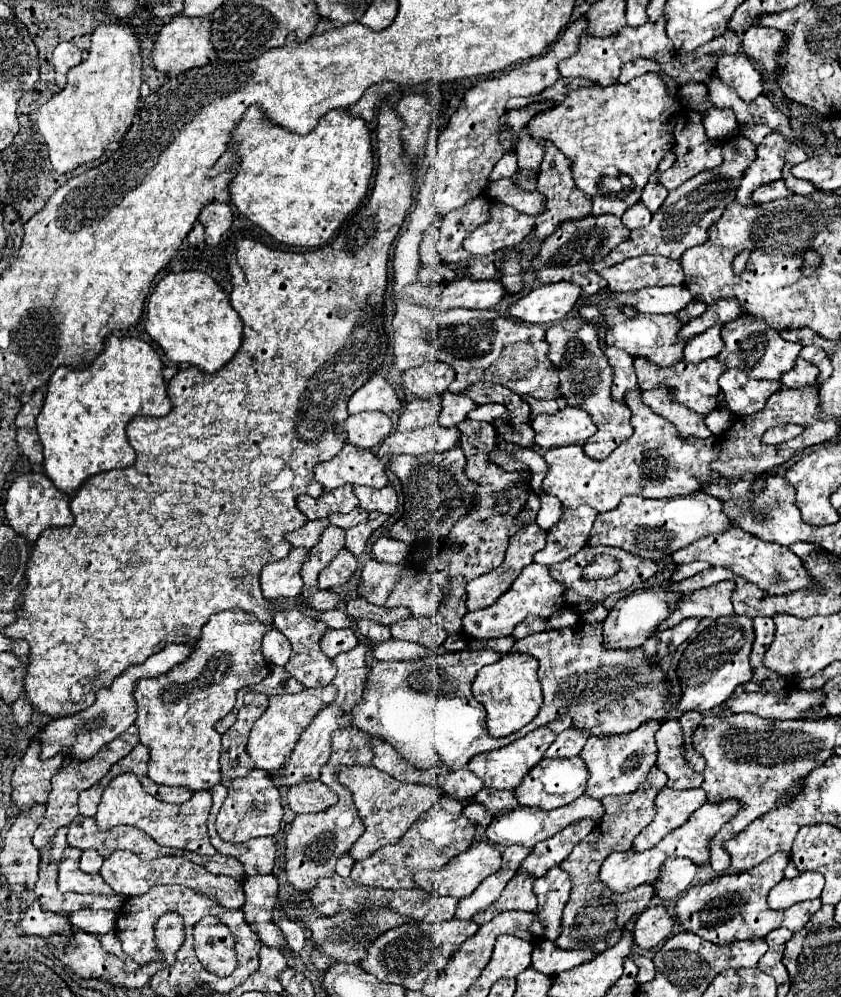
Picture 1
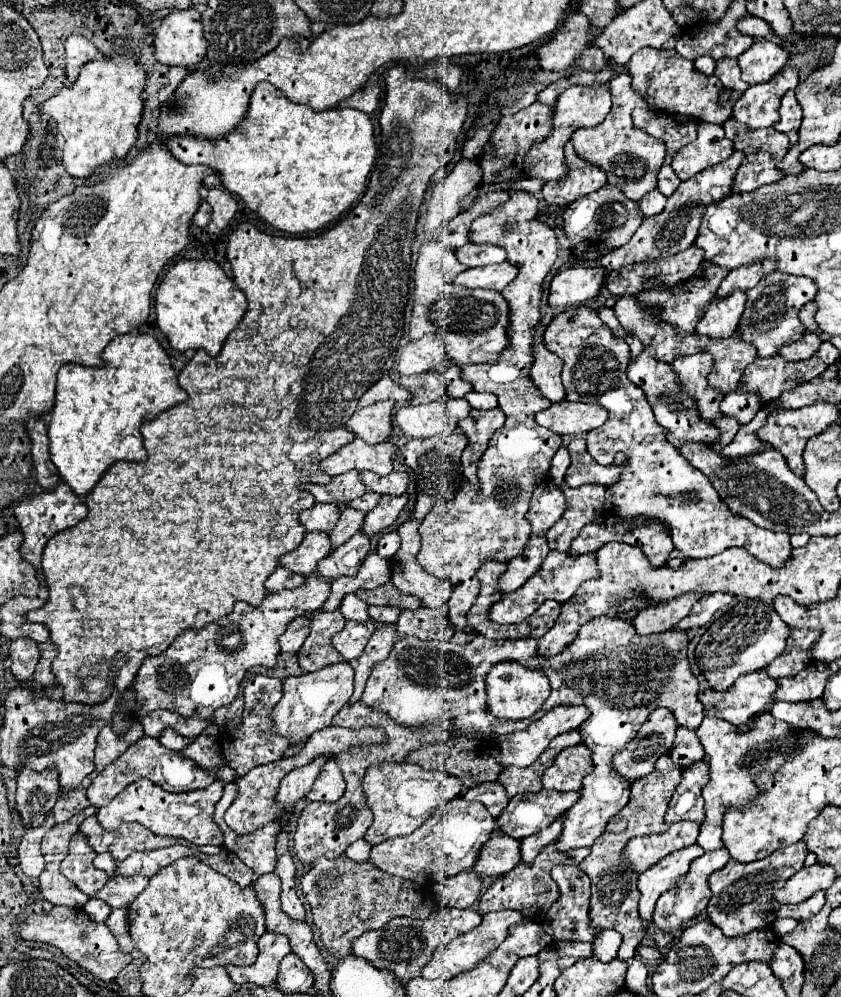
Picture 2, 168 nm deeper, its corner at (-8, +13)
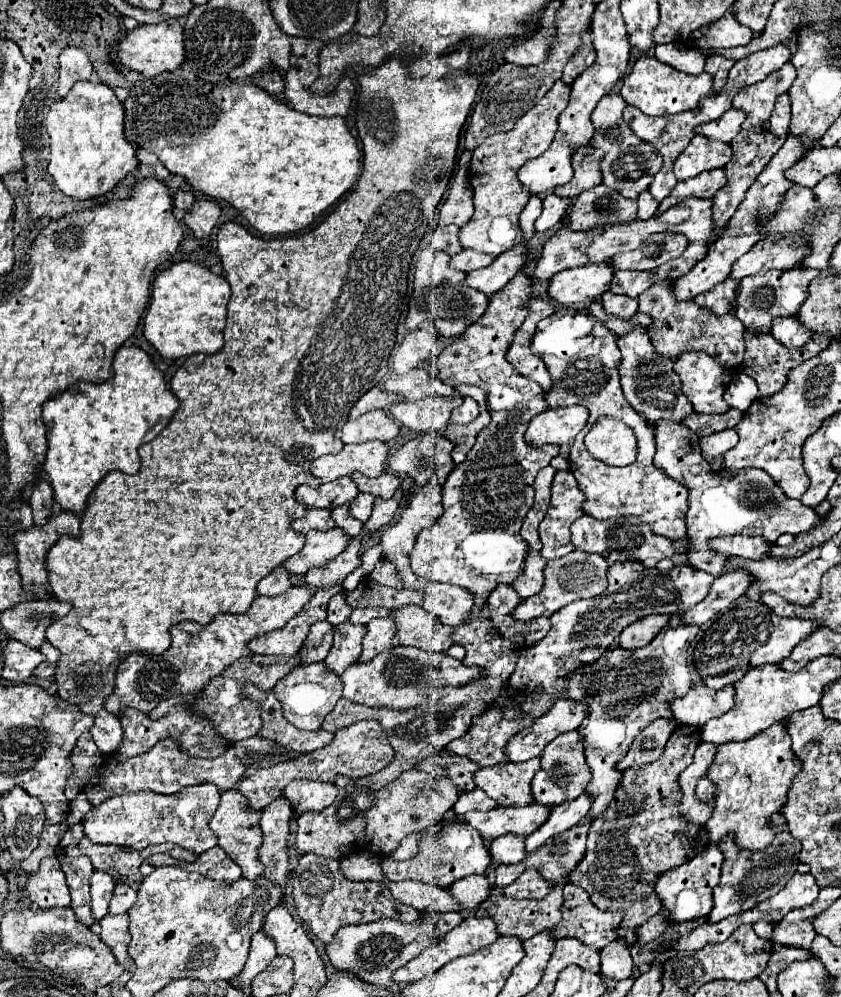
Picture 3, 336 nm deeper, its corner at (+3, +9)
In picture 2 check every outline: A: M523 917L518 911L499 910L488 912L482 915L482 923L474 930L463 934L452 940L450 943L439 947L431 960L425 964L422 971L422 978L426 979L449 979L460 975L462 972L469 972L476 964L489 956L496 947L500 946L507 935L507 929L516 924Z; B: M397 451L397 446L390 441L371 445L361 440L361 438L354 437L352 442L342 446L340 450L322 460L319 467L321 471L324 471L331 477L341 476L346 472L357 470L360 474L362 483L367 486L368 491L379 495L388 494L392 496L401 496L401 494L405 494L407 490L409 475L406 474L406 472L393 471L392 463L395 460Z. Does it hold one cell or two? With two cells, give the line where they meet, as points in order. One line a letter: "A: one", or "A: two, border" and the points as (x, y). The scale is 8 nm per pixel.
A: one
B: two, border (392, 471), (385, 475), (368, 470), (363, 470), (359, 473)

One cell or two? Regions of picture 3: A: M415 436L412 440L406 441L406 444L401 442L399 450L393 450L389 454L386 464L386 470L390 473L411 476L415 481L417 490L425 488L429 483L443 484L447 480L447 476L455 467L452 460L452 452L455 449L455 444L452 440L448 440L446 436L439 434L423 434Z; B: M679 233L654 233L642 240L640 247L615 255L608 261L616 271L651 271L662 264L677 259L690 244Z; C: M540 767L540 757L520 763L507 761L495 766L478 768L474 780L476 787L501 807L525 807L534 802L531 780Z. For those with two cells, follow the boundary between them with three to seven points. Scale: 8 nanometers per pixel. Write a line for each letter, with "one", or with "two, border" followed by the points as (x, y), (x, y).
A: one
B: one
C: one

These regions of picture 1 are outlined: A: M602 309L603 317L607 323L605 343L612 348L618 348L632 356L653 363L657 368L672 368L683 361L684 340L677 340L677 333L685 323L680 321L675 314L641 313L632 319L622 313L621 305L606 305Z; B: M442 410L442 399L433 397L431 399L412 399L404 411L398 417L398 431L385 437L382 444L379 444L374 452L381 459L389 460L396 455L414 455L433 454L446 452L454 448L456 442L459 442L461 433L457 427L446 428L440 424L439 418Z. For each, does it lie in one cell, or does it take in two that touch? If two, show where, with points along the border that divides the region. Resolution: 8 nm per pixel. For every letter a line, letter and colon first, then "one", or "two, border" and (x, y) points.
A: one
B: two, border (438, 422), (436, 421), (411, 430), (398, 431)

